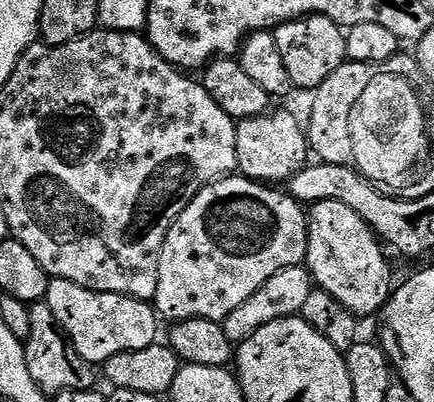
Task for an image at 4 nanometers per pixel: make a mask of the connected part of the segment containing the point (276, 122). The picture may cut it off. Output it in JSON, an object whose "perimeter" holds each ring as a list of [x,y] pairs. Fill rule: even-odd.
{"perimeter":[[[288,110],[271,111],[239,121],[236,125],[237,172],[252,181],[263,183],[286,183],[300,170],[306,168],[312,150],[307,130],[298,122],[298,117]],[[282,181],[282,182],[278,182]]]}

